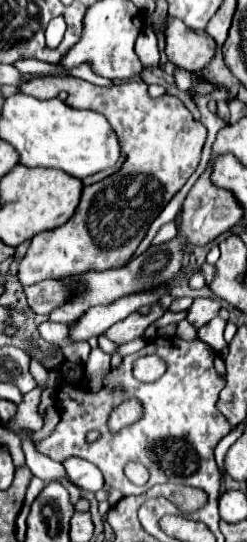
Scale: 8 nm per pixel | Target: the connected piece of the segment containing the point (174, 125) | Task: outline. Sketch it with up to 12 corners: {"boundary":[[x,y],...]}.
{"boundary":[[40,77],[126,155],[18,265],[34,285],[122,267],[196,171],[206,127],[146,83]]}

